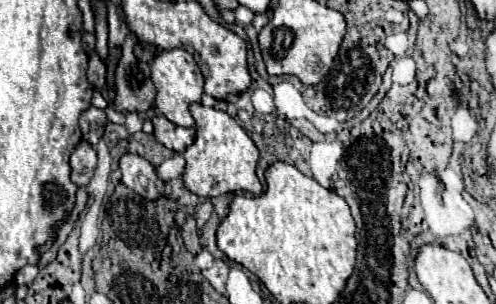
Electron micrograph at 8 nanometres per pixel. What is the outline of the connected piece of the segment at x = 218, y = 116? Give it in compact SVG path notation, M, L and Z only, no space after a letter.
M192 104L190 112L196 122L196 138L184 152L180 152L186 160L182 174L184 188L200 198L216 198L228 192L250 192L258 196L262 192L262 184L256 178L258 148L250 136L226 112L206 108L202 104Z

